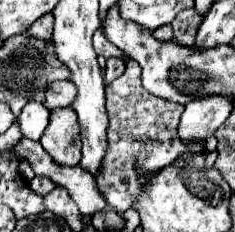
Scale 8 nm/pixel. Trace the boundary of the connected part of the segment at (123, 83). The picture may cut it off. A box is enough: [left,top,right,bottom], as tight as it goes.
[97,60,205,214]

